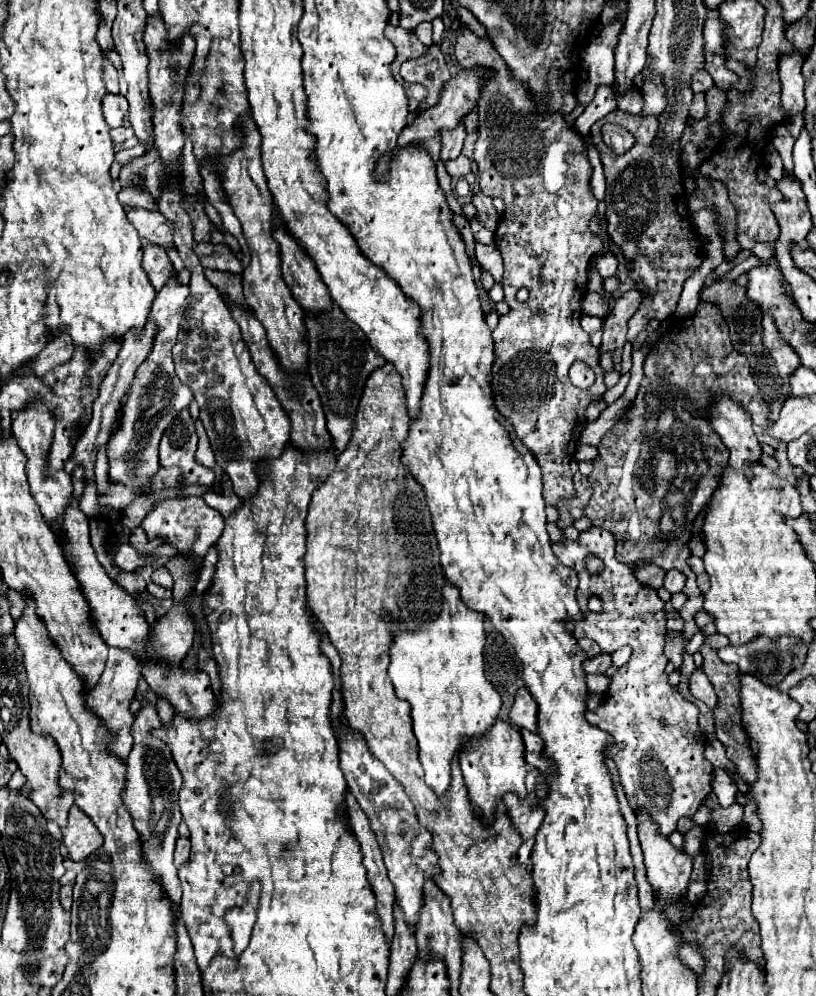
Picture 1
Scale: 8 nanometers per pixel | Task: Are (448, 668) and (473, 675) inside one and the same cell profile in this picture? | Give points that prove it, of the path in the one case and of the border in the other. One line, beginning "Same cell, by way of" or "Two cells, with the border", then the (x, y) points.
Same cell, by way of (461, 672)

